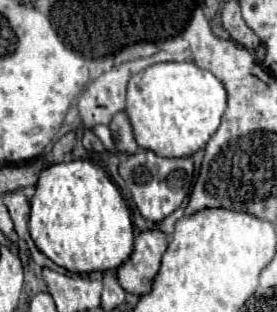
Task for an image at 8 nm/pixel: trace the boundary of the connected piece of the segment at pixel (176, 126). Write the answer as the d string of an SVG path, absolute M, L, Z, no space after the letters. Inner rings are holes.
M168 61L168 63L156 63L148 69L134 75L128 83L126 93L126 113L130 117L130 125L134 129L136 143L142 149L154 151L158 157L190 157L198 149L202 149L208 139L216 133L220 127L220 119L226 109L226 89L224 85L206 69L200 69L194 65L194 61Z

